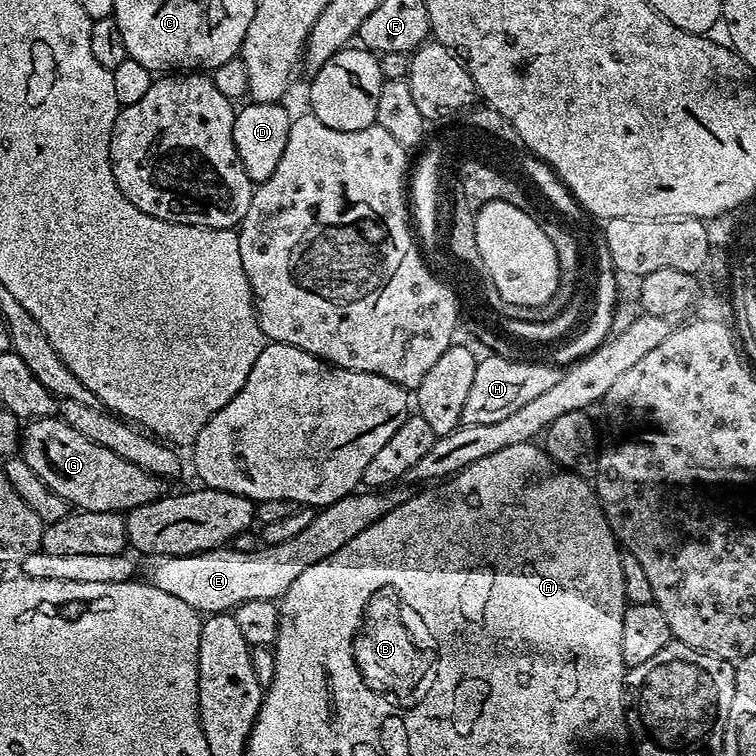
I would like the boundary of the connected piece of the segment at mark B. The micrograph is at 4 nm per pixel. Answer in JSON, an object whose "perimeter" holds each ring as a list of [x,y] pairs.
{"perimeter":[[[378,588],[369,595],[356,639],[352,641],[352,657],[365,685],[379,690],[385,697],[408,702],[417,695],[422,681],[429,675],[430,664],[424,661],[423,650],[412,641],[400,608],[402,601],[392,588]]]}

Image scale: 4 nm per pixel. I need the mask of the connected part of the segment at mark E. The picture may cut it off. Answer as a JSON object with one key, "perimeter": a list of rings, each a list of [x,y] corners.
{"perimeter":[[[389,486],[383,490],[357,490],[349,496],[338,498],[333,504],[323,505],[313,515],[310,526],[306,526],[306,530],[301,530],[295,538],[260,546],[257,552],[239,552],[232,548],[236,546],[225,546],[209,548],[192,556],[169,554],[159,557],[152,568],[150,582],[158,590],[166,590],[166,594],[182,598],[186,606],[201,614],[231,613],[240,603],[254,599],[279,601],[290,582],[294,582],[294,578],[298,578],[298,574],[302,574],[306,566],[314,566],[314,562],[330,558],[335,552],[342,550],[346,542],[362,534],[362,530],[381,520],[399,504],[408,501],[409,489],[400,487],[404,486]]]}

